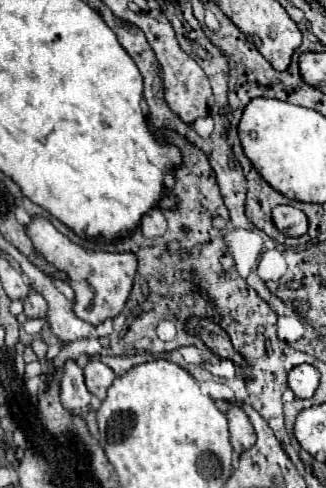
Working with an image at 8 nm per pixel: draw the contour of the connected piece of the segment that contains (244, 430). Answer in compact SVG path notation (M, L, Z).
M217 400L217 408L227 416L229 420L229 432L231 432L231 444L237 452L245 452L255 444L255 428L251 428L251 422L247 414L243 412L241 406L227 402L227 400Z

